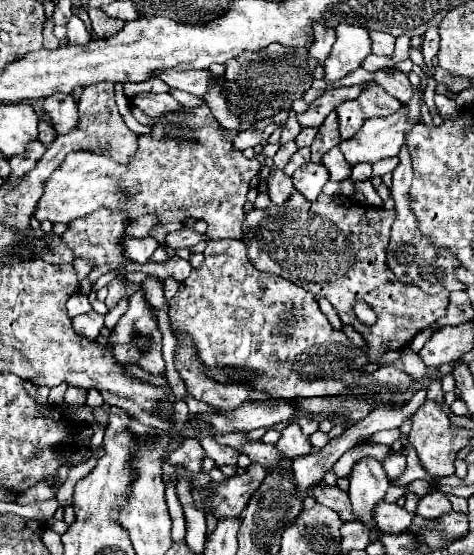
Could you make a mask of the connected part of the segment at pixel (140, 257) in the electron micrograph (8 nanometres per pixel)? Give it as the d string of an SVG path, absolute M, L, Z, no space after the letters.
M124 237L124 253L126 257L130 257L136 263L146 265L150 261L150 255L156 251L158 243L152 237L144 237L144 239L132 239L132 237Z

